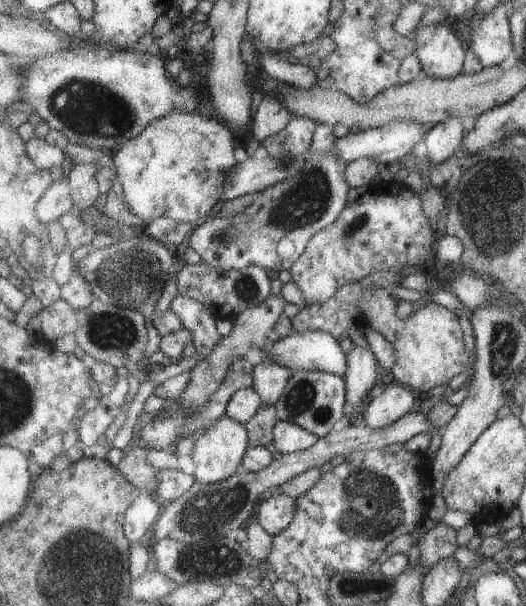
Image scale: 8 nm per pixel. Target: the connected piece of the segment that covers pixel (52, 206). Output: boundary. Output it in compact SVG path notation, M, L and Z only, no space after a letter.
M66 172L64 180L56 182L56 186L52 186L48 194L44 194L44 198L40 200L34 212L38 214L38 220L44 226L50 226L52 222L58 222L60 216L68 214L70 208L74 208L74 202L72 202L72 190L68 184L68 172Z

